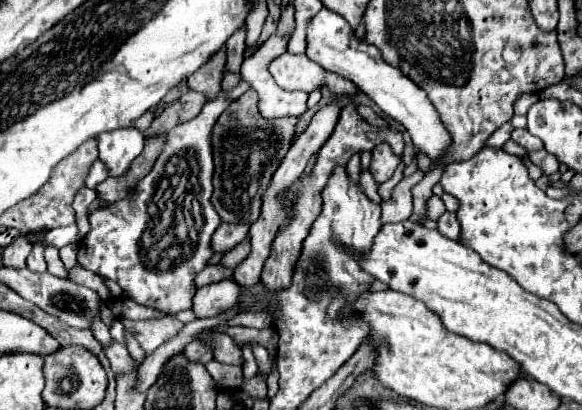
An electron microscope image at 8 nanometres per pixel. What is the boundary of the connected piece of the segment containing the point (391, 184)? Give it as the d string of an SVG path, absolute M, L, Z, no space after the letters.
M401 164L401 166L395 170L395 174L393 174L391 180L387 180L387 182L383 182L383 184L379 186L379 194L381 194L383 200L389 200L389 198L391 198L391 190L401 182L401 178L403 178L403 168L405 168L405 164Z

